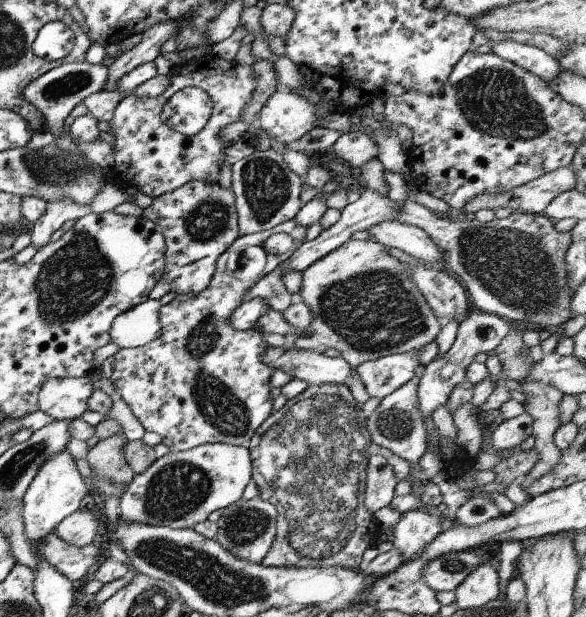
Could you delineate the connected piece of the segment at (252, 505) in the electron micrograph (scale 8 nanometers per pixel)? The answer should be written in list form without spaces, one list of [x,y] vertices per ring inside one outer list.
[[[259,496],[251,499],[240,497],[222,509],[217,520],[218,529],[214,539],[239,559],[260,563],[270,550],[277,525],[277,512],[272,504],[263,501]]]

